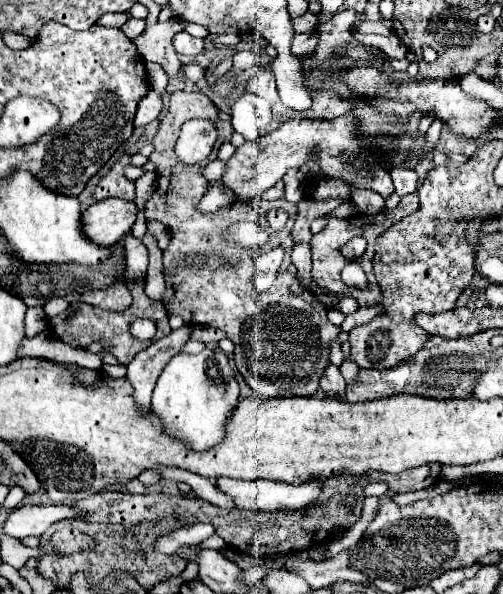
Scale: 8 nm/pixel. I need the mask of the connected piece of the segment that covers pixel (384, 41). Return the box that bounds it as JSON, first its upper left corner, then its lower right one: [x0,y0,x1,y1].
[356,34,408,58]

